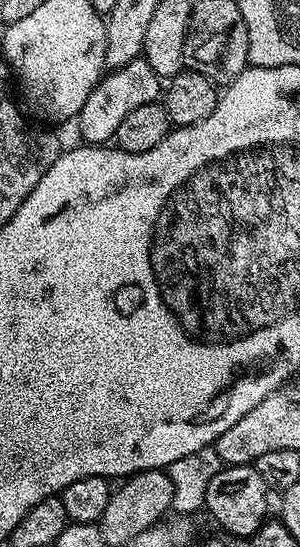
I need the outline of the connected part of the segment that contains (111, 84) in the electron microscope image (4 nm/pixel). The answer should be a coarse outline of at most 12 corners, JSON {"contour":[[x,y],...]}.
{"contour":[[143,57],[109,70],[78,116],[85,144],[104,145],[162,80]]}

